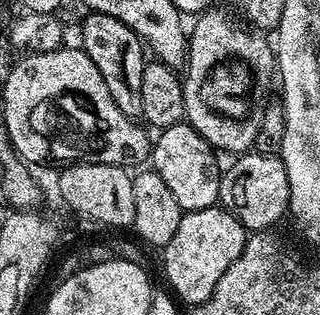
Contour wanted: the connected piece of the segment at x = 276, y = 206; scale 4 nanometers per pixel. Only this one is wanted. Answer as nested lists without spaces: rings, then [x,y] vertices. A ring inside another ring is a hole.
[[[256,149],[242,153],[222,173],[222,184],[218,194],[221,206],[231,211],[250,233],[266,233],[282,218],[287,218],[290,209],[290,186],[288,169],[278,155],[261,155]]]

